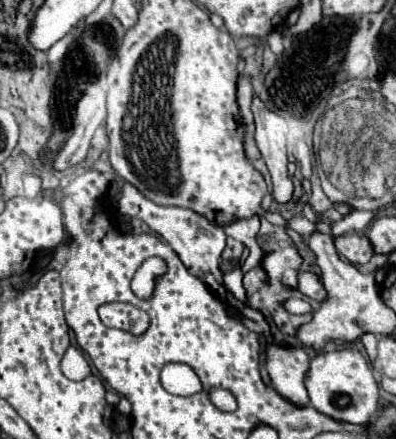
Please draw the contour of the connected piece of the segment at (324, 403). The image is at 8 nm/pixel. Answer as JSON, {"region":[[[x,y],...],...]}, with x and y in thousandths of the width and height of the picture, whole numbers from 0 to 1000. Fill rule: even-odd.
{"region":[[[856,795],[795,809],[770,854],[770,882],[785,923],[841,954],[876,964],[932,964],[957,936],[957,877],[942,859],[932,822],[896,795]]]}

